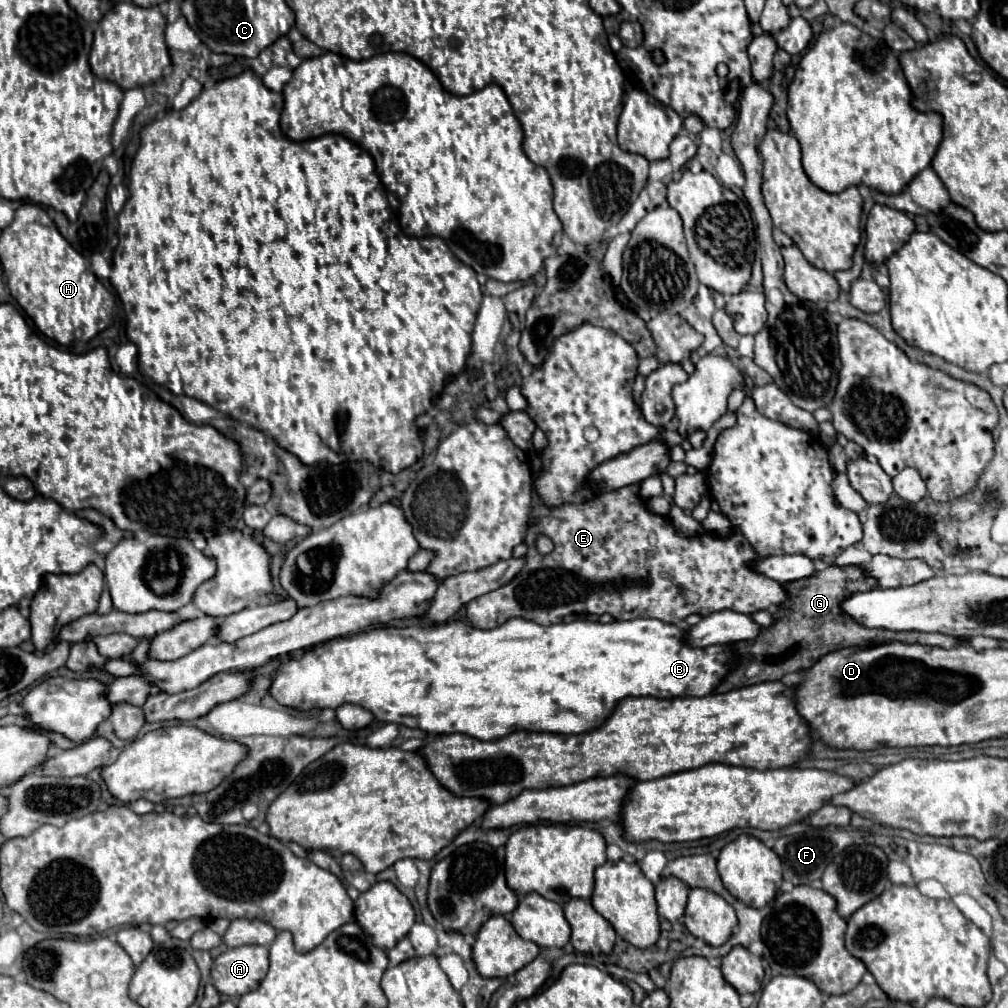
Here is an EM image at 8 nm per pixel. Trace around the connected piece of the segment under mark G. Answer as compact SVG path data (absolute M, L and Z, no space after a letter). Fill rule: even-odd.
M831 565L831 567L815 573L809 579L801 579L801 581L793 581L793 583L785 585L785 589L791 595L789 601L785 603L785 607L789 607L789 611L785 611L785 615L779 615L779 623L769 631L763 629L757 639L741 641L741 643L733 645L733 649L741 657L741 665L717 687L717 691L727 693L731 689L739 689L745 685L755 685L755 683L763 683L763 681L779 681L787 673L797 673L797 671L809 669L815 663L815 659L825 655L825 651L821 651L823 647L831 651L831 649L843 649L843 647L869 647L869 645L881 645L887 641L901 641L901 643L939 645L939 647L949 649L949 647L957 645L959 641L963 641L963 639L949 637L943 633L867 629L867 627L859 625L853 617L847 617L845 613L841 613L841 603L851 595L845 587L857 587L857 591L871 591L879 585L877 585L875 577L867 577L867 573L863 573L863 567L859 567L859 565L847 565L847 567ZM751 665L759 665L757 675L747 675L747 669Z

